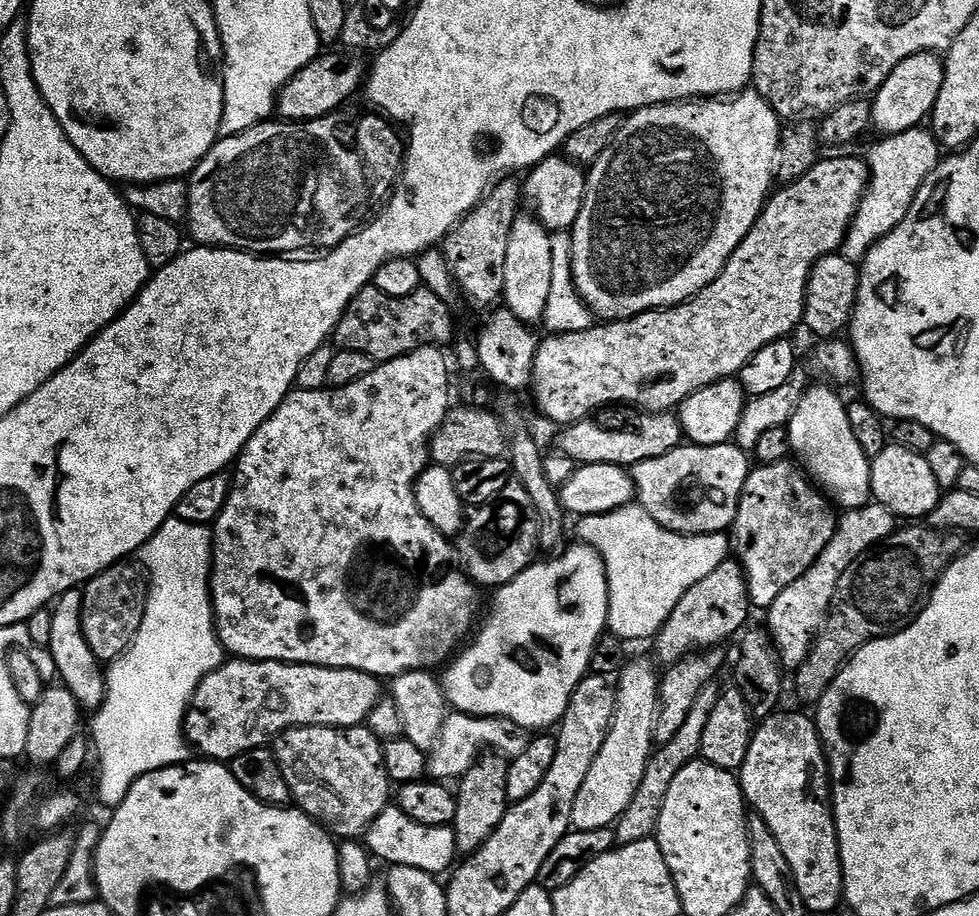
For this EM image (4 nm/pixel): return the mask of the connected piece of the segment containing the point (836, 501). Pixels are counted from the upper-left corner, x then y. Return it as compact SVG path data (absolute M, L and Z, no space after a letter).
M809 387L786 425L792 456L833 505L844 510L861 508L872 500L872 462L850 430L848 404L840 401L835 387L824 387L828 388Z

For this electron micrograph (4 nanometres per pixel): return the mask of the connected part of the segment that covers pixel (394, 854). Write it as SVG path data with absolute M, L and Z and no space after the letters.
M395 806L384 808L382 814L374 818L366 833L366 847L377 861L385 860L385 865L410 866L433 874L447 873L453 867L452 859L458 856L456 835L450 826L422 826L422 822L414 822L414 818Z

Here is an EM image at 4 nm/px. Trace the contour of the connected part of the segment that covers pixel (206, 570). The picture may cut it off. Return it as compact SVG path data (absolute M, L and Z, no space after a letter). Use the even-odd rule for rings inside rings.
M177 516L169 517L138 553L139 563L149 581L146 614L128 651L111 661L105 673L104 704L91 717L90 740L95 755L100 756L98 798L107 810L115 810L125 801L130 787L139 777L187 763L191 757L192 750L184 734L184 720L192 696L200 683L226 660L216 633L216 616L212 613L213 559L211 529L202 524L188 523Z

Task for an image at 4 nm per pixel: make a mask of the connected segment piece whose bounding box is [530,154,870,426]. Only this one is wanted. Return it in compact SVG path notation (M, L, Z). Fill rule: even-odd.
M832 154L832 157L829 160L824 160L824 158L817 159L816 165L814 165L811 170L808 171L806 175L802 178L798 178L797 180L785 183L783 185L784 189L781 190L780 193L777 191L775 195L769 199L768 203L764 205L764 210L761 212L760 217L756 220L756 227L751 228L750 231L746 234L746 238L743 242L738 246L738 250L734 250L734 254L729 258L726 262L726 266L723 270L718 274L718 278L714 282L710 282L706 287L699 292L698 295L693 296L692 299L684 301L682 304L677 304L675 308L662 308L655 312L644 312L640 316L632 316L629 320L613 320L611 322L600 322L595 326L587 328L586 330L582 330L581 332L558 332L555 334L548 334L540 340L540 348L536 352L536 361L534 362L534 370L532 372L532 386L530 389L531 395L536 395L536 404L538 407L544 411L544 416L548 420L553 420L554 423L560 424L559 426L567 426L570 424L576 424L579 420L589 419L593 415L592 412L595 408L600 408L603 404L637 404L640 407L640 410L643 410L645 413L650 412L666 412L669 410L679 409L680 404L685 398L687 398L690 394L694 394L698 390L702 390L706 386L710 386L714 382L718 382L719 380L727 380L729 378L735 377L742 370L742 366L746 366L746 362L750 362L750 358L754 354L758 354L758 350L762 350L762 346L766 346L770 342L774 342L775 340L779 340L781 338L787 337L788 332L792 332L797 327L798 329L801 327L802 321L804 319L804 295L806 294L806 290L808 289L808 276L812 273L812 267L815 266L819 260L821 260L824 256L831 256L833 254L839 253L841 249L844 247L844 240L848 237L848 230L852 227L852 222L856 218L857 212L860 211L860 206L864 202L864 197L870 187L870 173L868 170L868 161L867 159L861 158L860 160L856 156L844 156L848 154Z

